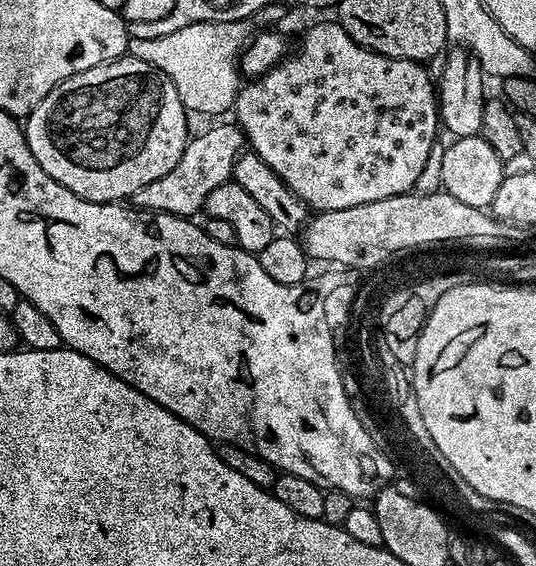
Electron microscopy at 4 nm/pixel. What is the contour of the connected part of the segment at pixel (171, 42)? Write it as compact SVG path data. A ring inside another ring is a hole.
M234 19L233 21L225 21L224 23L194 23L193 25L185 25L181 29L177 29L177 33L169 33L165 37L157 37L156 39L140 39L132 38L129 43L129 55L132 59L140 59L149 65L153 65L153 69L157 69L161 73L165 73L165 77L169 77L169 81L173 81L173 85L177 89L177 97L181 97L183 106L188 112L199 115L219 115L215 117L223 117L223 115L232 110L235 106L235 99L239 96L241 86L241 56L244 47L247 46L252 34L252 24L245 19Z

